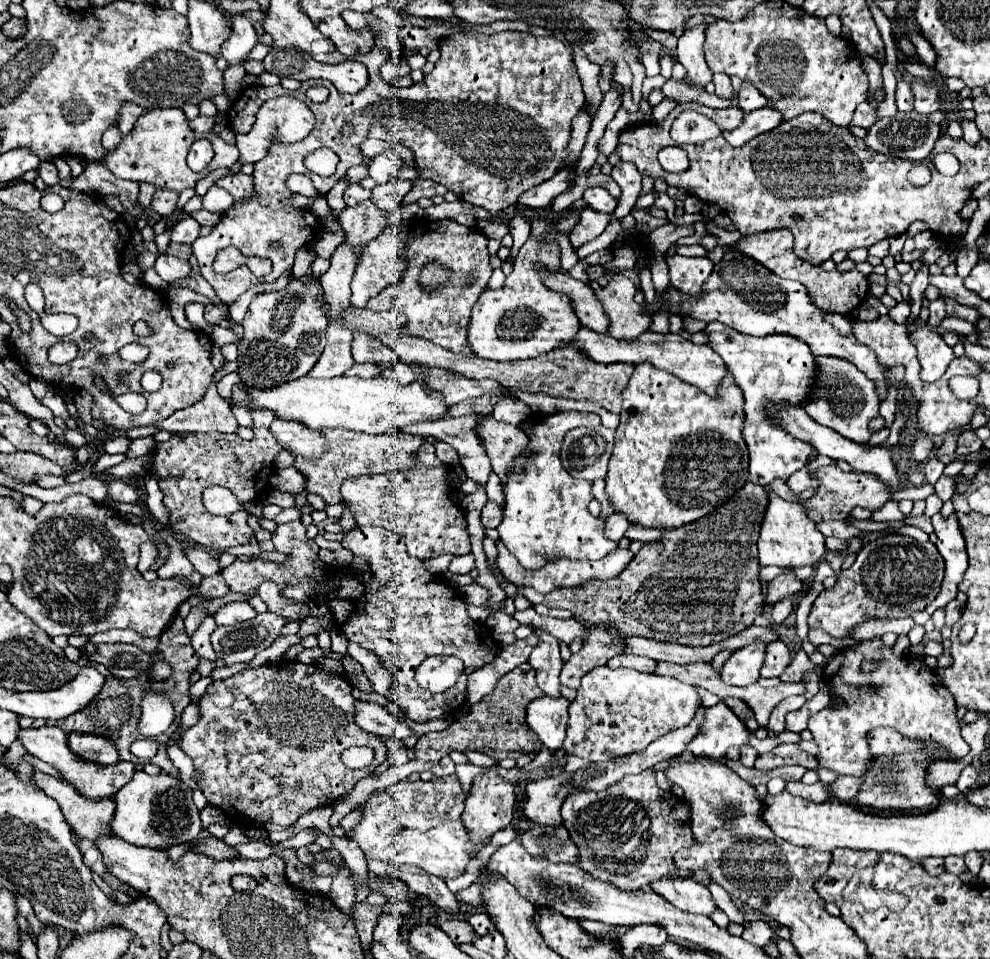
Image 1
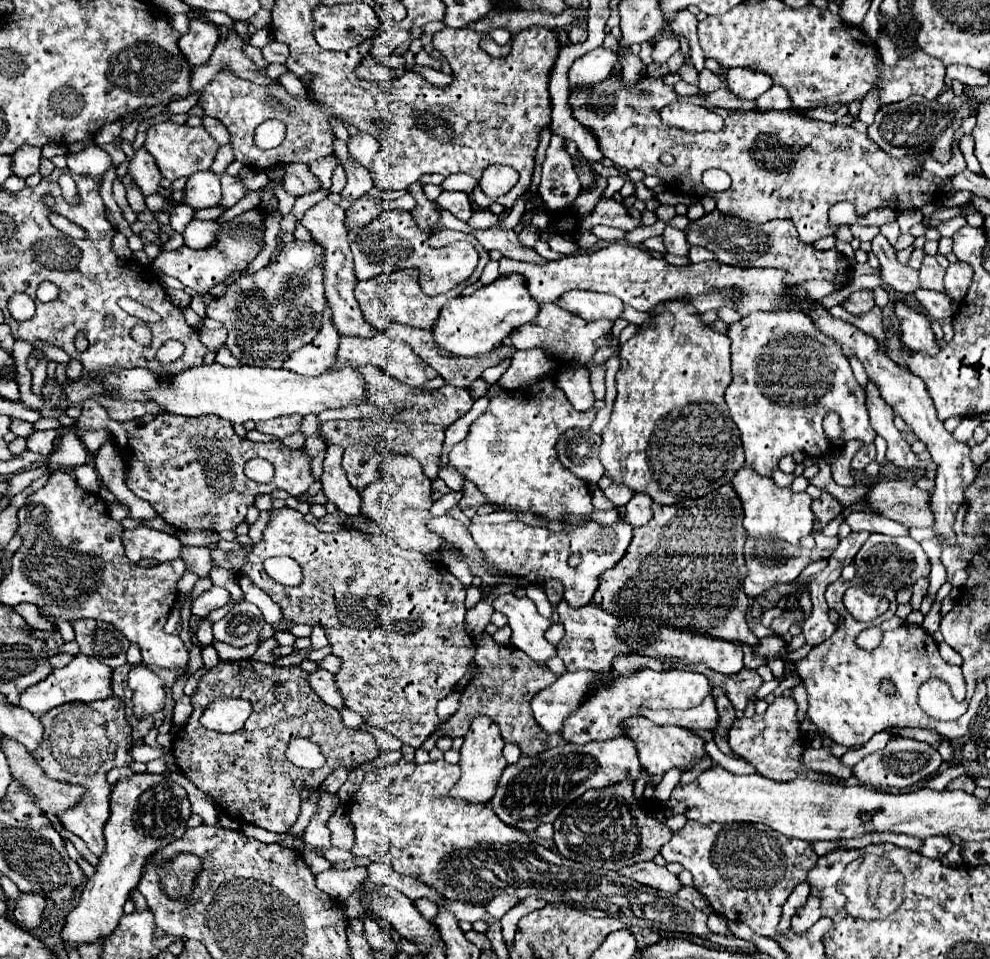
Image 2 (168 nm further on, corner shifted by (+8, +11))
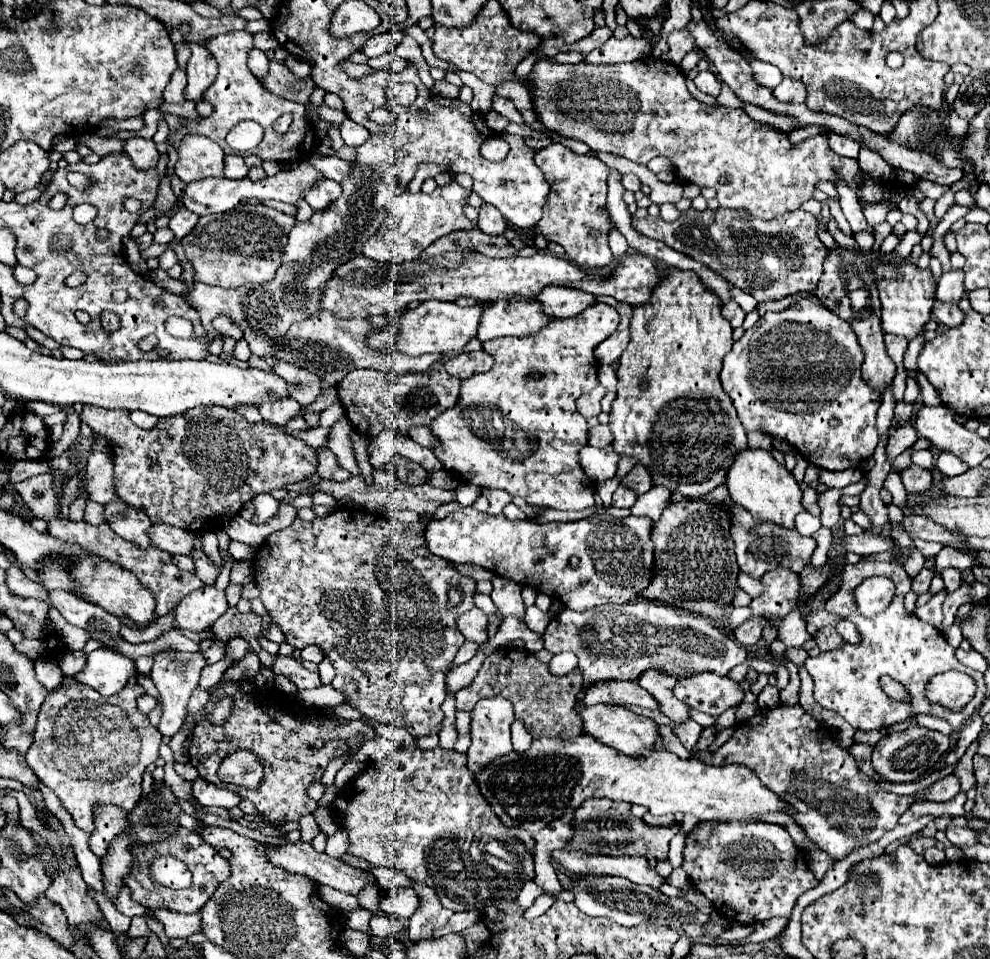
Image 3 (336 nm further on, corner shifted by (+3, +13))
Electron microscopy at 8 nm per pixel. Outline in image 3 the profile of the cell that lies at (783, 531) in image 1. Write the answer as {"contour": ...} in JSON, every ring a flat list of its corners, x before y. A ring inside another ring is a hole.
{"contour":[[744,449,728,469,726,479,730,497,744,505,754,517,768,519,784,527,794,527,794,517,802,511,802,489,792,473,764,449]]}

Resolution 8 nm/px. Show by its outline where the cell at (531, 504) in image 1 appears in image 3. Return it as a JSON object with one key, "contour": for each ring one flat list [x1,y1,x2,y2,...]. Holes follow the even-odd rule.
{"contour":[[596,303,576,317,552,321,532,337,498,337,482,343,482,349,494,359,494,367,490,373,464,379,456,405,428,425,440,441,434,451,442,467,474,485,520,495,532,501,530,505,562,501,564,511,592,507,594,483,578,459,590,427,578,413,576,399,598,385,594,347,608,339,618,323,614,307],[534,373,540,377,532,379],[512,449,520,449,520,453,514,455]]}

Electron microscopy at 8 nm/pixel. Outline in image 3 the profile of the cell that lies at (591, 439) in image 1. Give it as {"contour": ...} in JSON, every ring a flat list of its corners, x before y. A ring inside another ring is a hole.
{"contour":[[586,445,580,451,580,465,594,483,602,483,606,479,612,479,618,469,618,459,620,457,616,457,612,447,598,449,598,447]]}

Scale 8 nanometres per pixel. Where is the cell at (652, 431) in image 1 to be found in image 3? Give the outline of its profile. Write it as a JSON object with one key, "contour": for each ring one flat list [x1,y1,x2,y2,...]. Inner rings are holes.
{"contour":[[668,269,668,273,664,273,664,281,660,281,660,285,656,285,656,293,652,293,652,301,648,301,648,305,640,305,640,309,634,309,632,313,632,321,630,321,630,343,624,349,624,353,620,355,620,365,616,369,616,377,618,377,618,391,616,391,616,399,612,403,610,409,610,431,614,433,614,443,612,449,620,455,620,457,634,457,638,463,646,465,652,473,654,485,664,485,668,487,672,493,678,491,684,497,700,497,704,493,710,493,714,487,722,485,726,481,726,473,728,467,732,465,734,457,746,447,746,431,744,425,740,423,736,409,730,401,730,397,724,393,718,373,722,369,722,359,724,355,732,349,732,327,728,323,728,319,722,317,722,301,720,297,706,289,700,281,700,277,694,271,680,271,680,269],[646,381,648,389,642,389,640,383]]}

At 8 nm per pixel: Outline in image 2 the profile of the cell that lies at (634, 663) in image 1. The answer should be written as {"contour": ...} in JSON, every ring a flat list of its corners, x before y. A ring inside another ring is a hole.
{"contour":[[623,653,623,655,617,655,613,667,619,673,627,673,627,671,633,671,633,669,643,669,643,667,649,667,649,669,655,669,655,671,661,671,663,669,659,659,647,657,647,655,639,655,639,653]]}

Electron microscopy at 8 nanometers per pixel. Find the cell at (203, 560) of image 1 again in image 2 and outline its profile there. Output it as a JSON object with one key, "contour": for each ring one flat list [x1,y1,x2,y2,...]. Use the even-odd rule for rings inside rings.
{"contour":[[149,527,125,529,123,545,125,545,125,555,133,563,141,559,155,559,155,561,179,559,179,549,183,549,183,543,177,537]]}

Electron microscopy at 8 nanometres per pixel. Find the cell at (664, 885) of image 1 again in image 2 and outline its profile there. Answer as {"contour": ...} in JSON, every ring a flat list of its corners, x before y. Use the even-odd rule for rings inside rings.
{"contour":[[643,861,643,863,637,863,633,867,625,867,625,869,619,869,617,873,633,879,633,881,639,881,647,887,653,887,657,891,667,891,671,895,677,895,677,891,681,891,683,883,679,881,677,875,669,873,667,867,659,867,657,863,653,861]]}

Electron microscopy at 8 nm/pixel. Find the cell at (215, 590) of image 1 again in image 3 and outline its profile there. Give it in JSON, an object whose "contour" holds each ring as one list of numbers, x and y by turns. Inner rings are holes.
{"contour":[[168,523,152,525,152,529,148,529,148,535,156,547,160,547,168,553,190,555,190,551,194,549,194,535,190,531,184,531,180,527,168,525]]}

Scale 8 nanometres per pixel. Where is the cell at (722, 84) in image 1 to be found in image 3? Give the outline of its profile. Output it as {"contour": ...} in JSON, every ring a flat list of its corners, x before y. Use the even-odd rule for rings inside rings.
{"contour":[[702,71,702,73,698,73,698,75,694,77,694,83,696,83,696,87,698,87,702,93,708,93,708,95,712,95,712,97,718,97,720,87,722,87,722,83,718,81,718,77,716,77,712,71]]}

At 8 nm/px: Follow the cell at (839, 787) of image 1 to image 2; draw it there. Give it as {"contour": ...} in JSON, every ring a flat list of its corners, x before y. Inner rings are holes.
{"contour":[[893,737,889,739,887,747,879,753,873,753,865,759,861,759,855,767,853,767,853,777,857,781,861,781,867,787,877,787,877,785,887,785,899,791,907,791,913,785,921,785,927,779,931,779,939,767,941,767,943,759,937,751,933,751,931,745,915,741,915,739,905,739,905,737]]}

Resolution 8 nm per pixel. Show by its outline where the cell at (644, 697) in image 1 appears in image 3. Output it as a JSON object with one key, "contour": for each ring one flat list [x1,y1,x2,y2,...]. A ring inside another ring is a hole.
{"contour":[[700,673,680,679,674,687,674,695,688,707,714,717,730,707,738,707,744,699,740,683,716,673]]}

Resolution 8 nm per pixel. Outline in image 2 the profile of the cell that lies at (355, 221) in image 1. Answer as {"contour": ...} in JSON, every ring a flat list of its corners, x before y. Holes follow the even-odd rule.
{"contour":[[361,163,345,165,345,173,347,173,347,185,341,191,343,199,349,199,349,201,359,199,361,195,369,193,369,189,373,187,373,179,371,179,369,171,363,169]]}

